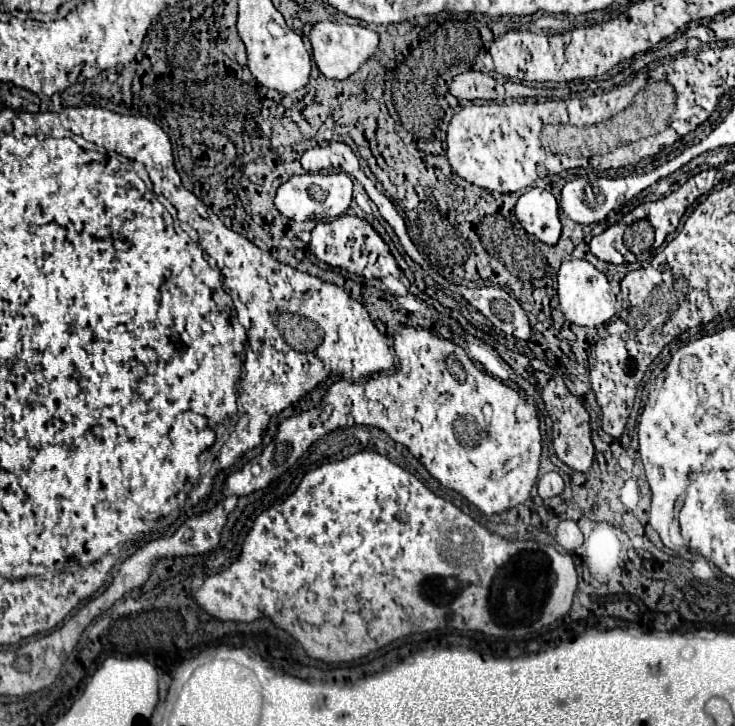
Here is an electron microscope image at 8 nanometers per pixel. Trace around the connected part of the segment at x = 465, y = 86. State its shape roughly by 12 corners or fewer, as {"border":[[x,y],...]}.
{"border":[[483,72],[453,78],[459,100],[495,100],[495,78]]}

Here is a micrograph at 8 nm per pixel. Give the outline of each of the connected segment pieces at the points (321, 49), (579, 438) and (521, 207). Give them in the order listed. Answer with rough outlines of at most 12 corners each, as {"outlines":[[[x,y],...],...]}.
{"outlines":[[[319,22],[313,58],[327,78],[345,80],[377,50],[361,24]],[[559,376],[541,388],[553,448],[571,470],[593,462],[589,412]],[[531,188],[515,204],[519,224],[545,244],[557,244],[557,200]]]}

